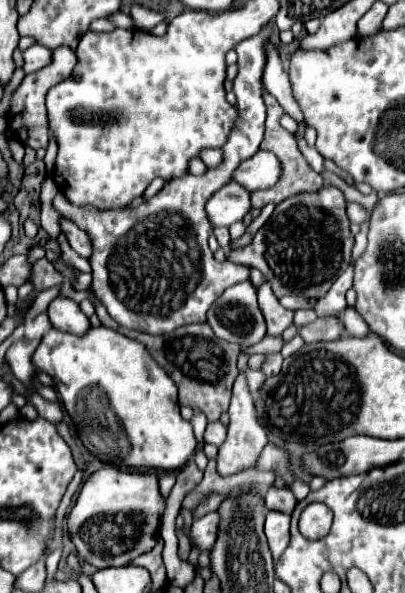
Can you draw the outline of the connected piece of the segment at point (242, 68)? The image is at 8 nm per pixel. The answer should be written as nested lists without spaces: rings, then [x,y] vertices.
[[[271,24],[265,26],[257,36],[235,46],[239,56],[239,72],[233,80],[233,92],[237,96],[237,120],[221,148],[223,162],[217,168],[207,168],[207,172],[201,176],[183,174],[173,178],[153,198],[137,208],[97,212],[91,210],[91,206],[85,206],[79,210],[77,206],[69,206],[61,192],[53,198],[53,208],[91,236],[91,288],[117,324],[125,328],[143,328],[147,334],[167,334],[179,326],[203,322],[209,306],[227,286],[249,278],[249,268],[237,266],[233,262],[213,260],[213,252],[207,246],[211,226],[207,222],[205,202],[215,190],[231,182],[235,166],[239,166],[241,160],[251,158],[263,140],[265,104],[261,98],[261,74],[265,66],[263,44],[269,40],[269,34]]]

